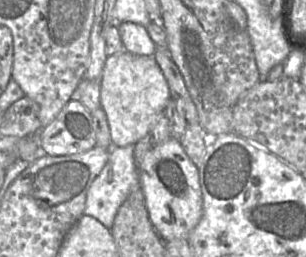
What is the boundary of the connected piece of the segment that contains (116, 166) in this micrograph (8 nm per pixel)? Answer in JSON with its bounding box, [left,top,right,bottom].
[84,145,140,230]

